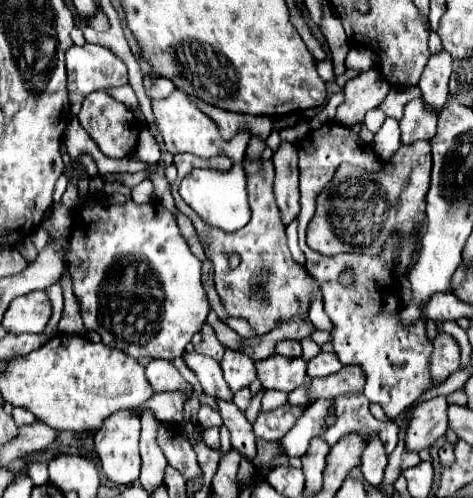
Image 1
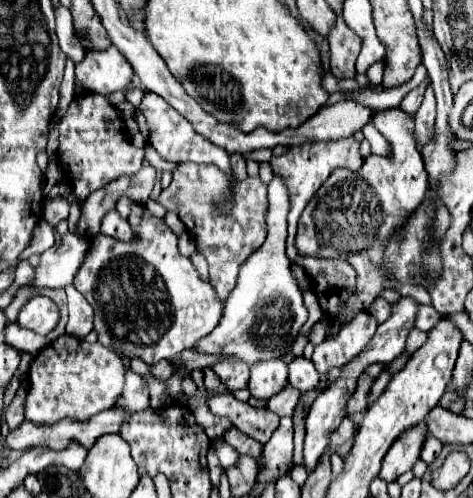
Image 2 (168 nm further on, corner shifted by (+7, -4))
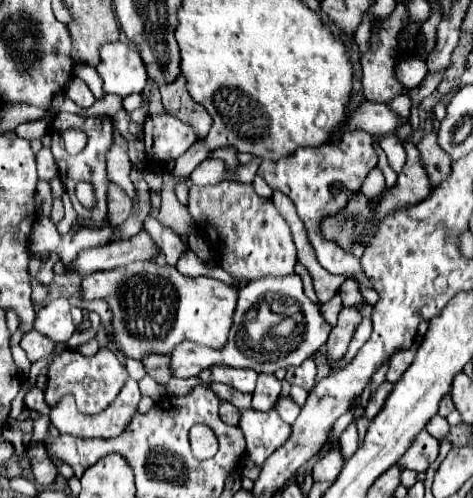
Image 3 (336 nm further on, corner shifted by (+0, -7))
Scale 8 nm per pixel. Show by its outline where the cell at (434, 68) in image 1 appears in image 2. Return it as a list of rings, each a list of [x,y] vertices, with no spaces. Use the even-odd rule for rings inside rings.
[[[432,86],[426,88],[424,92],[424,100],[422,100],[422,106],[418,108],[416,112],[416,140],[420,146],[424,146],[432,134],[434,134],[434,118],[436,118],[436,98],[434,98],[434,92],[432,92]]]

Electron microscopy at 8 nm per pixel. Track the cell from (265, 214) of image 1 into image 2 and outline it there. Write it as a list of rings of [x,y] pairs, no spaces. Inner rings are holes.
[[[182,162],[172,172],[172,184],[164,188],[158,196],[158,202],[180,216],[180,220],[186,224],[190,236],[196,240],[198,252],[208,260],[210,264],[210,284],[220,296],[222,302],[230,296],[240,264],[264,244],[266,240],[266,184],[260,178],[246,178],[242,181],[231,181],[220,168],[208,166],[208,164],[194,164],[194,162]],[[228,192],[233,192],[234,208],[228,216],[216,216],[212,212],[212,206],[220,202]]]

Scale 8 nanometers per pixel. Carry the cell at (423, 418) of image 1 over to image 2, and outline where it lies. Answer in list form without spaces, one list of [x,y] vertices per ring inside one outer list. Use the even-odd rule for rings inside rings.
[[[420,424],[420,428],[412,428],[412,432],[404,432],[404,436],[400,436],[396,444],[392,444],[388,456],[384,456],[380,478],[394,482],[400,474],[412,470],[412,466],[420,458],[424,436],[428,436],[428,428],[424,428],[424,424]]]

